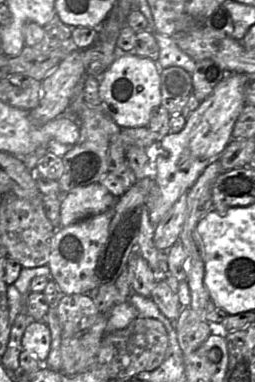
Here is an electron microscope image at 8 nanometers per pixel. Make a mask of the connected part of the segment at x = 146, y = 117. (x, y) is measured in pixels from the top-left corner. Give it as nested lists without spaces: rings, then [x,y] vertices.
[[[135,53],[120,54],[99,80],[99,97],[114,122],[121,128],[148,127],[152,112],[161,105],[161,73],[153,60]]]

